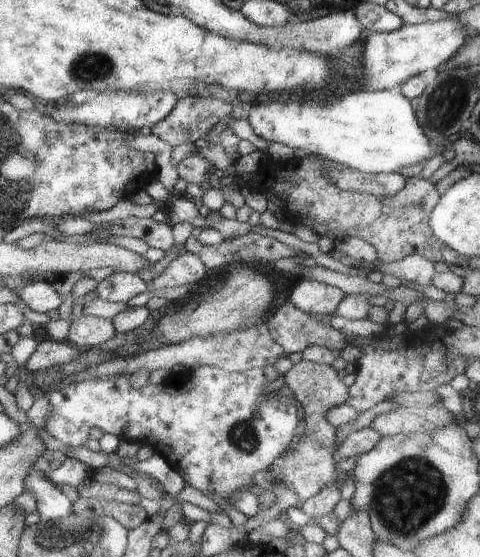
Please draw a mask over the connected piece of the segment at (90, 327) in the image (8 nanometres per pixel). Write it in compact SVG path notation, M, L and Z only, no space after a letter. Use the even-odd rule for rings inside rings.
M83 315L71 320L67 337L64 340L75 347L85 350L97 347L115 333L111 319Z

